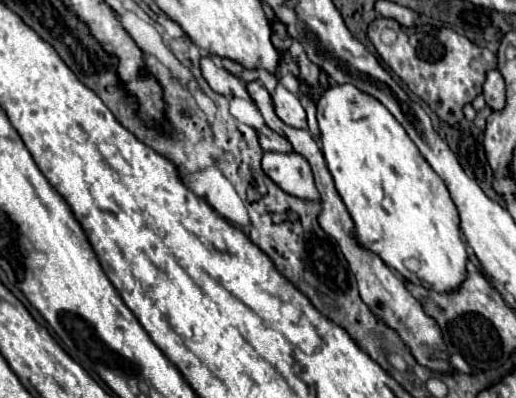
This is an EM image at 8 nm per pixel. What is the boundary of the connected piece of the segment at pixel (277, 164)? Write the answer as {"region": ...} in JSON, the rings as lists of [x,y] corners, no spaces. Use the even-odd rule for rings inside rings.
{"region":[[[264,153],[262,157],[262,169],[264,173],[286,193],[300,197],[300,199],[312,199],[320,201],[320,195],[314,187],[312,171],[308,161],[298,153]]]}

